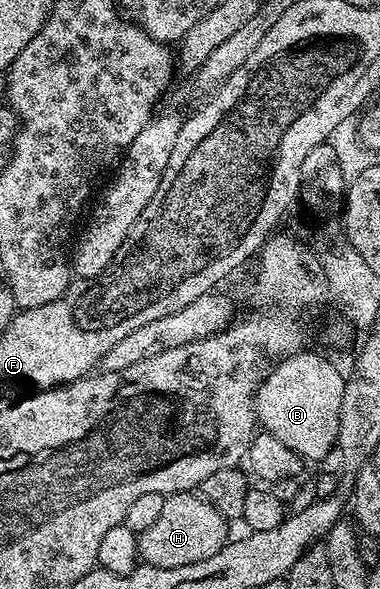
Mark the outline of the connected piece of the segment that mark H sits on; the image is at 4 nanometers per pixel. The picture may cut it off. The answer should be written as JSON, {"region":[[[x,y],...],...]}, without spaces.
{"region":[[[197,492],[171,493],[166,497],[164,507],[156,523],[148,527],[148,531],[137,534],[138,556],[143,562],[152,567],[171,569],[195,565],[204,559],[212,559],[212,555],[219,553],[226,546],[227,518],[216,511]]]}

